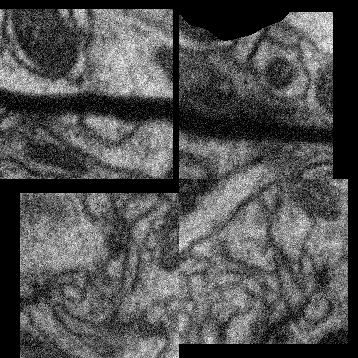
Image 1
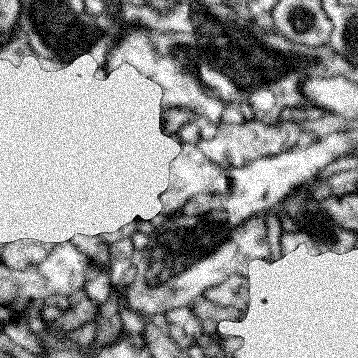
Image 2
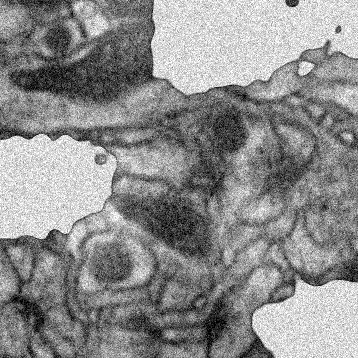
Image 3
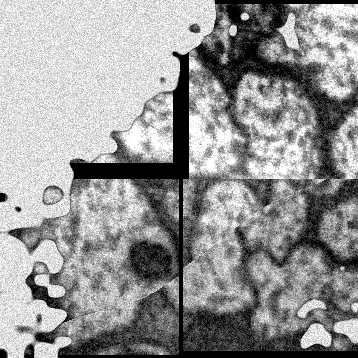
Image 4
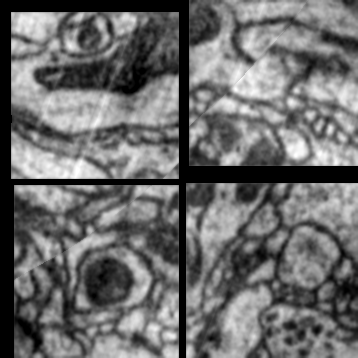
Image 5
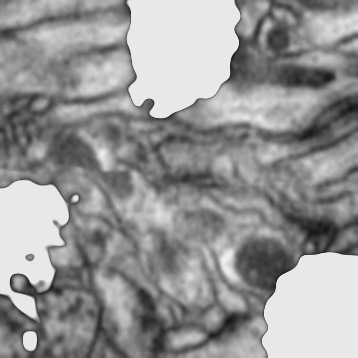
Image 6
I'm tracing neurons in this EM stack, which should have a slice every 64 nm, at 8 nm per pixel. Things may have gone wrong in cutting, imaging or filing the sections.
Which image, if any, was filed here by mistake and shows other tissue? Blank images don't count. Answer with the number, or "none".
4

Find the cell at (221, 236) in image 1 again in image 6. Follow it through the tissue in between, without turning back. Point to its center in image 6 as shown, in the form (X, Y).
(259, 259)

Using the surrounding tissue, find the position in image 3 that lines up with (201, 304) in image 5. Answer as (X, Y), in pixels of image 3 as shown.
(210, 287)

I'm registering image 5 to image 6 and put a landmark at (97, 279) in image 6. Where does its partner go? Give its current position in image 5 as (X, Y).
(266, 294)

